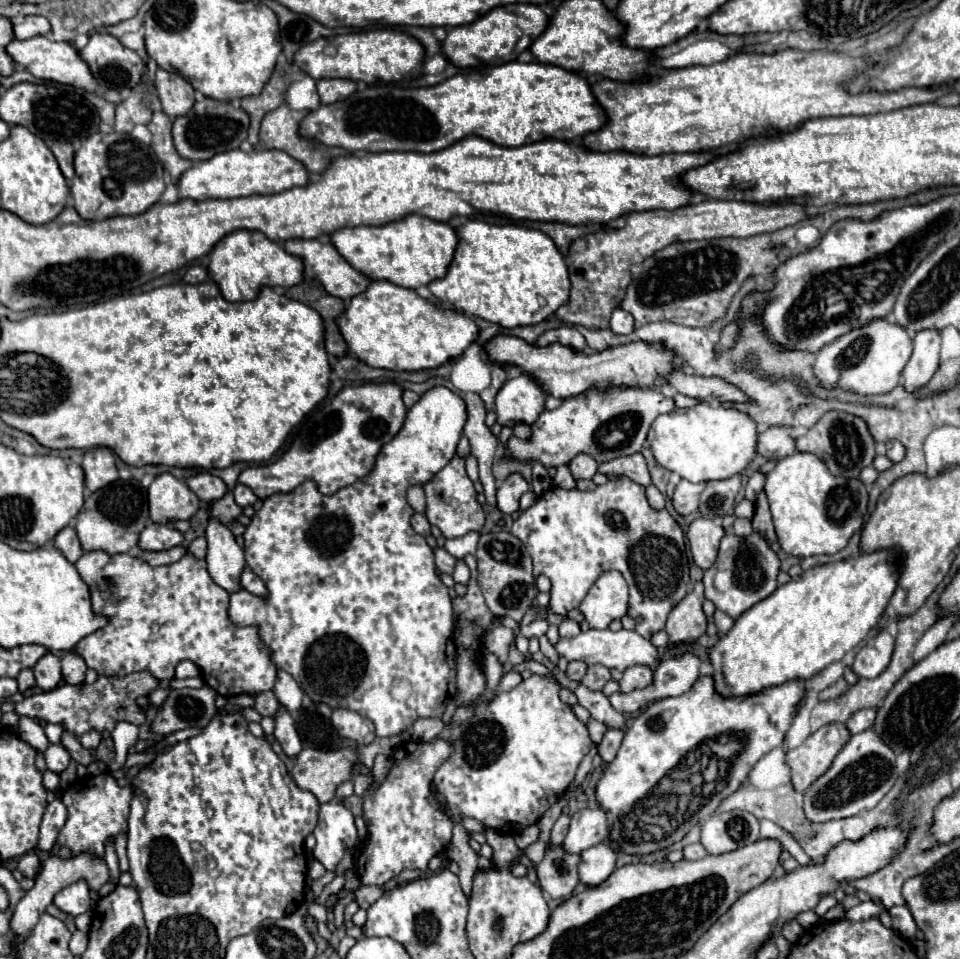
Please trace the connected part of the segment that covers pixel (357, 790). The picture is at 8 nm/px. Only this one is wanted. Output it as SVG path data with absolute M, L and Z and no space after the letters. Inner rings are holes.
M358 774L358 776L354 776L352 782L354 782L354 794L362 796L368 790L368 786L372 784L372 776L370 774Z

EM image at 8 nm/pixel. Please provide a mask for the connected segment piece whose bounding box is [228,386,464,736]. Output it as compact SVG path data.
M444 386L428 390L406 414L406 422L400 428L400 432L382 446L382 450L376 456L376 464L372 472L354 484L340 488L338 492L324 496L318 486L312 480L306 480L300 484L296 490L288 494L274 494L264 500L262 508L256 512L256 520L252 518L250 524L246 526L244 532L244 552L246 552L246 562L252 568L252 572L266 584L268 588L268 598L262 602L264 608L250 608L250 592L240 590L236 594L230 594L230 618L234 624L240 626L258 626L260 628L260 638L268 648L272 650L272 660L280 670L286 670L294 680L298 678L298 684L302 690L316 702L328 704L332 710L336 708L346 708L354 710L366 718L370 718L376 726L376 736L396 736L408 728L418 718L440 718L444 714L444 708L450 700L450 682L454 676L454 654L456 654L456 644L452 638L454 632L454 614L452 614L452 602L448 596L448 588L442 584L442 580L434 572L434 552L426 544L424 536L416 534L410 526L410 518L414 514L412 506L406 500L406 490L410 486L424 486L436 476L454 456L458 440L460 440L460 428L464 428L464 400L450 392Z

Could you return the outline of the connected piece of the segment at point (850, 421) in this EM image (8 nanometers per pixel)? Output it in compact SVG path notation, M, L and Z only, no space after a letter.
M846 412L824 414L820 418L820 422L808 430L806 436L796 440L798 452L816 454L826 464L830 474L842 476L842 478L858 478L860 470L872 464L872 460L876 456L874 446L876 446L876 442L872 440L864 420L860 420L858 416L852 416L852 414L846 414Z

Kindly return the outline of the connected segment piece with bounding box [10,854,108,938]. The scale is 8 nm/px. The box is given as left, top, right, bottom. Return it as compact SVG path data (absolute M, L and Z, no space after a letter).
M80 854L80 856L68 858L68 860L60 860L58 856L50 856L50 858L44 862L44 866L42 866L42 870L40 870L40 874L38 874L38 878L36 878L34 888L28 890L28 892L20 898L20 902L18 902L20 908L16 908L16 910L12 912L12 920L10 920L10 930L12 930L12 934L14 934L16 938L28 938L30 932L34 930L34 926L38 924L40 914L42 914L42 912L46 910L46 906L52 902L54 894L56 894L58 890L70 886L72 882L78 882L78 880L86 880L88 888L94 890L94 892L98 892L98 890L108 882L106 862L100 860L100 858L92 858L92 856L88 856L88 854Z

